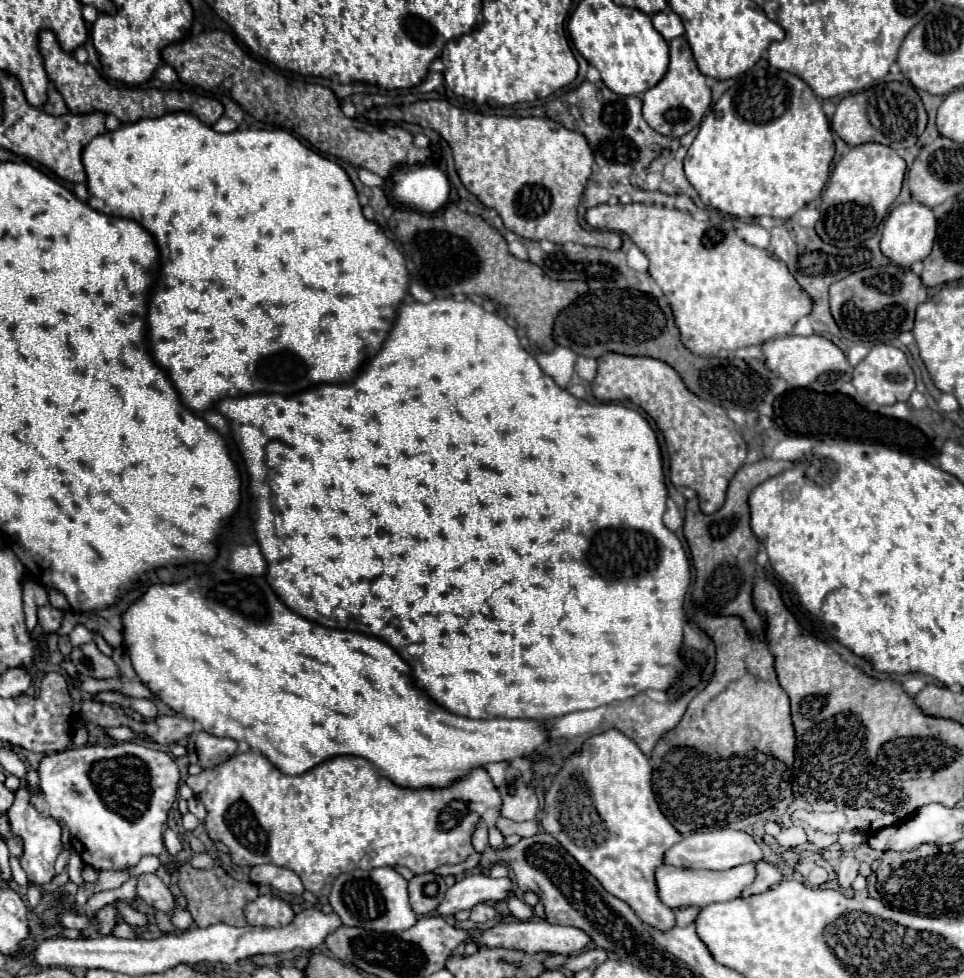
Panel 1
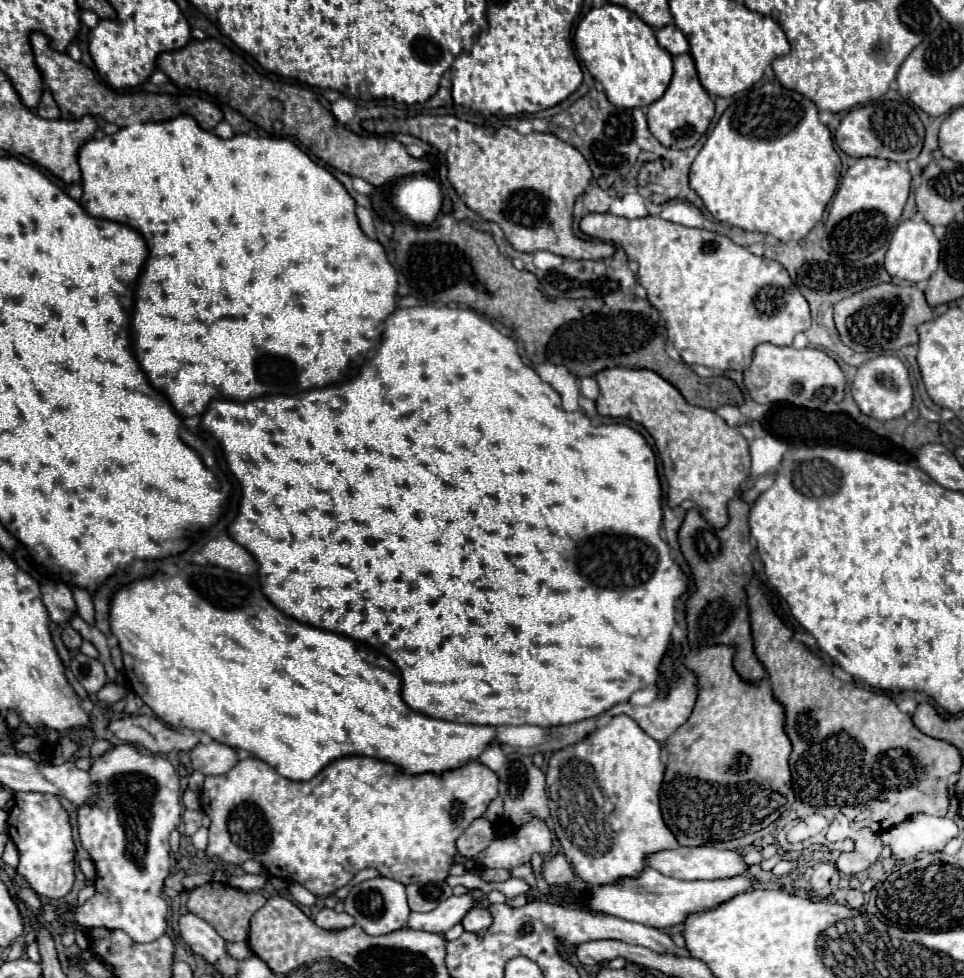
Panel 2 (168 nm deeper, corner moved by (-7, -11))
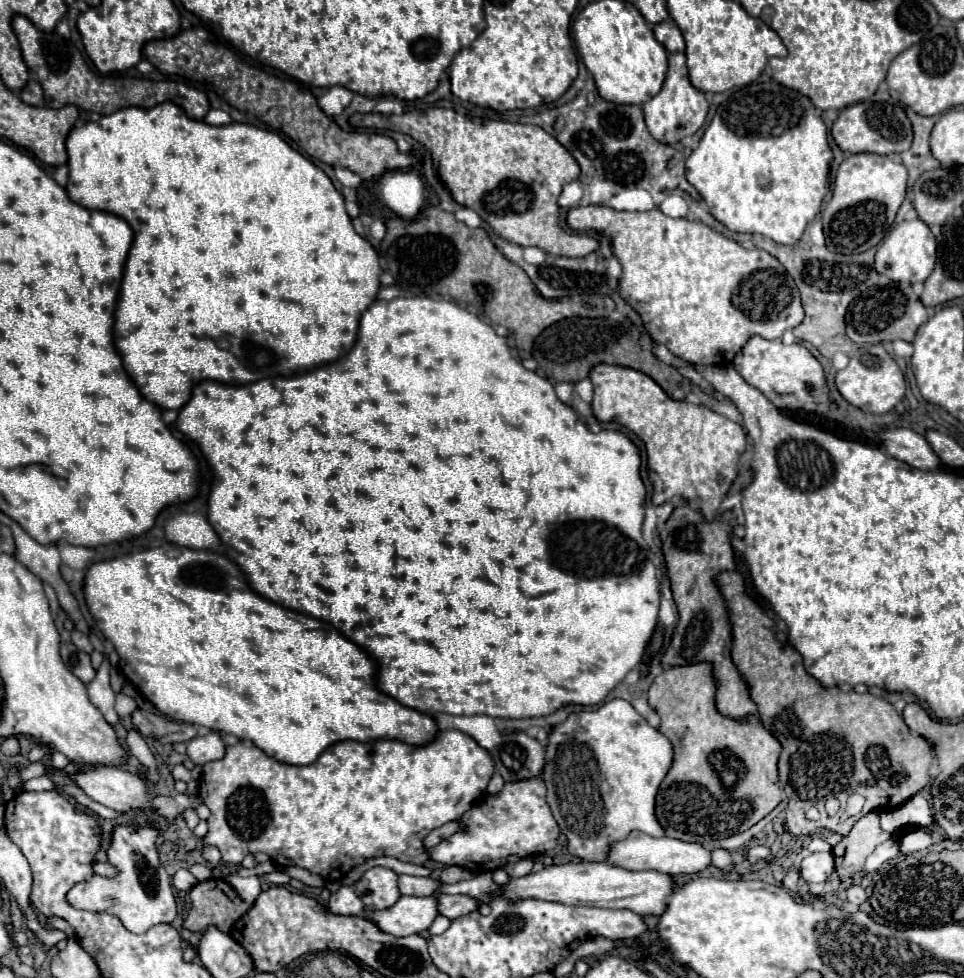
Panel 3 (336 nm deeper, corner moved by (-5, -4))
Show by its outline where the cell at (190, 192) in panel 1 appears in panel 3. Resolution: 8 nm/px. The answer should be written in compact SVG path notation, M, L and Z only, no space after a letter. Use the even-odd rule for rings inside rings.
M166 101L150 109L124 107L112 115L100 117L100 123L90 121L72 127L72 131L66 137L66 153L68 197L86 209L98 209L122 217L134 231L134 243L128 251L120 299L114 313L114 345L118 355L122 357L126 373L130 375L130 379L134 381L134 385L146 401L156 403L160 409L180 409L184 401L188 401L192 387L204 379L244 385L270 375L290 375L298 369L308 369L312 365L318 367L336 361L344 357L344 353L348 353L352 341L356 341L360 313L368 309L368 305L376 299L376 293L380 289L378 277L382 269L378 263L378 255L372 249L372 245L354 231L350 217L344 209L344 199L334 189L328 175L304 155L294 151L276 133L246 123L214 127L204 121L186 117L186 113L178 105ZM218 341L228 341L230 349L220 349ZM276 353L280 355L282 361L278 363L282 365L270 367L274 363L272 359Z

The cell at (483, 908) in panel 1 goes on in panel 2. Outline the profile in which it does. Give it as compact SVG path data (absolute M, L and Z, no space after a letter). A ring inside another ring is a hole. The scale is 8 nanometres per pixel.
M482 906L474 908L474 912L468 912L466 914L466 920L462 920L464 930L474 932L474 934L488 930L490 924L492 924L492 914L486 908L482 908Z

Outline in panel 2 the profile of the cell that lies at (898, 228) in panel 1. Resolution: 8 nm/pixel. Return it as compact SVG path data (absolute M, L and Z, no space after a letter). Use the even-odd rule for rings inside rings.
M904 220L891 235L884 264L892 278L906 282L920 282L928 280L936 272L938 254L940 254L940 240L936 238L932 226L926 220Z

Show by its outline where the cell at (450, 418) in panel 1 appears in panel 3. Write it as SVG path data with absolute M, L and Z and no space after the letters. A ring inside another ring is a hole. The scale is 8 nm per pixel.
M396 297L392 301L376 299L360 317L356 345L348 351L346 357L322 365L310 373L302 373L298 377L274 377L274 379L260 379L248 385L224 385L216 381L202 381L194 385L190 401L180 409L176 419L176 429L188 435L189 439L200 447L204 457L208 459L210 469L214 471L214 485L208 499L208 521L214 527L216 535L220 537L222 545L226 545L226 557L232 559L244 573L250 587L292 611L302 611L310 617L330 623L336 627L348 641L356 643L364 649L376 663L378 663L378 689L398 703L418 709L422 713L450 713L450 715L488 715L488 717L510 717L510 719L524 719L524 717L542 717L550 715L566 703L578 705L596 705L604 701L604 697L632 671L644 655L644 649L654 633L658 621L658 607L660 607L660 591L656 579L656 567L650 561L650 547L642 539L642 521L644 521L644 483L640 479L640 453L632 445L632 441L622 435L620 431L600 431L592 433L584 423L576 423L576 413L572 407L564 405L550 385L548 379L538 377L534 371L528 371L518 363L506 345L504 337L498 337L490 325L480 321L476 315L468 313L466 309L458 307L452 301L444 299L430 299L430 297Z

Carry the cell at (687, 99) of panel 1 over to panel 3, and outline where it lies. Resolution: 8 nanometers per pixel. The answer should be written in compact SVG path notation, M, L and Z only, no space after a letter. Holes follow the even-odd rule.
M670 53L668 55L666 81L664 81L660 93L654 95L648 103L644 103L642 109L644 109L646 127L648 127L650 135L664 145L676 145L684 137L694 135L704 125L706 113L708 113L708 101L706 101L704 93L700 93L688 81L688 69L686 69L686 55L684 53Z

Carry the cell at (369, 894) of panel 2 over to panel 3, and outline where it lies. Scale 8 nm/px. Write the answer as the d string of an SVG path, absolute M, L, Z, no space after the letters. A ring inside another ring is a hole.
M372 867L360 877L354 889L366 907L386 909L386 907L392 907L400 897L396 879L398 875L392 869Z

